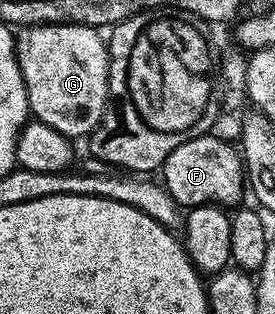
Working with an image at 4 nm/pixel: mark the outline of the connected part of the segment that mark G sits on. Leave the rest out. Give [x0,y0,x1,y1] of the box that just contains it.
[16,24,108,136]

